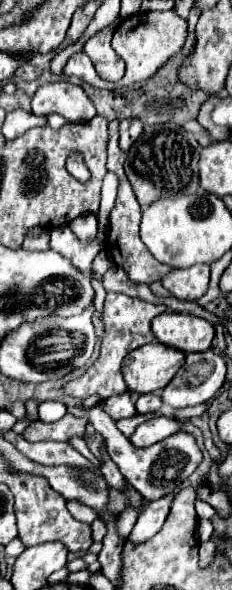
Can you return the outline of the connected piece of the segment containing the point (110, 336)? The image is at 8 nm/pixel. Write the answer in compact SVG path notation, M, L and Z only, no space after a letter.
M106 293L106 301L104 301L106 333L104 333L104 339L102 339L100 357L80 379L74 379L66 385L66 393L70 393L72 397L78 397L78 399L86 399L92 393L98 393L102 399L106 399L110 395L124 393L126 383L124 383L122 373L120 373L122 361L130 351L154 341L154 335L150 331L150 323L152 323L154 317L158 317L164 311L166 311L166 305L152 305L152 303L146 303L142 299L122 295L122 293Z

